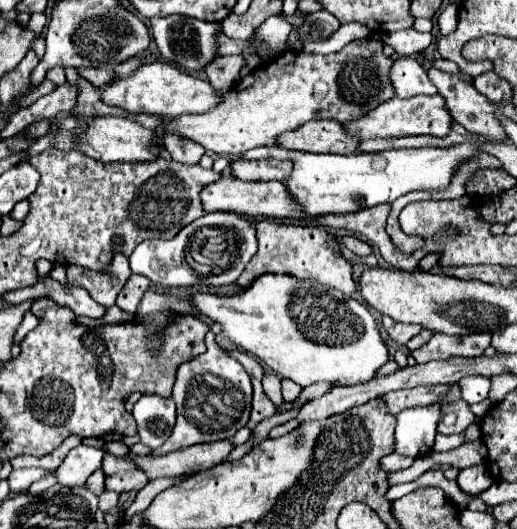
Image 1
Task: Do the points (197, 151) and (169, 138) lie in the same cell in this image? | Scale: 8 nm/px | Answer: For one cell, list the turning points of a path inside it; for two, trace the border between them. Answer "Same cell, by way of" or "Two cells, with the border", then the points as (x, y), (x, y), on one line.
Same cell, by way of (183, 143)

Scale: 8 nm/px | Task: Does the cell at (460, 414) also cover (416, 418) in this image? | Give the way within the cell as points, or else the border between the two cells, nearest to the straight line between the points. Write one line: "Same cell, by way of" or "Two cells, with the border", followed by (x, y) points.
Two cells, with the border (437, 433), (437, 426), (441, 417), (441, 408), (445, 404), (450, 404), (451, 402), (458, 401), (458, 399), (461, 398)

